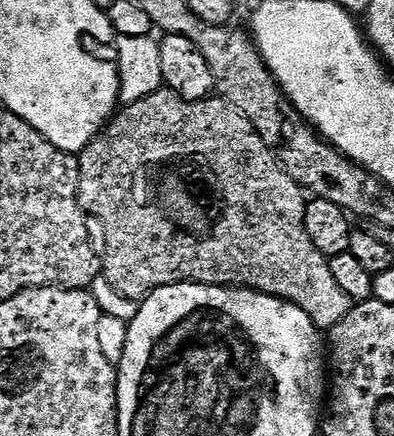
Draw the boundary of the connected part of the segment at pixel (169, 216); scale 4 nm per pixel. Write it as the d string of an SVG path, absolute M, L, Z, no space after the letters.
M161 88L146 100L138 100L134 104L117 109L108 120L108 125L97 134L92 143L78 156L80 160L80 207L85 215L100 221L100 230L104 233L104 250L102 246L102 277L109 282L122 296L143 300L158 288L173 286L179 282L197 282L203 286L230 286L245 290L257 290L259 294L269 294L281 298L283 302L292 302L321 332L331 330L342 316L346 316L354 305L350 296L338 288L334 276L330 276L328 259L318 248L314 248L314 240L306 233L306 191L284 171L280 161L270 147L258 136L254 124L234 104L225 98L213 96L201 102L188 102L172 90Z

